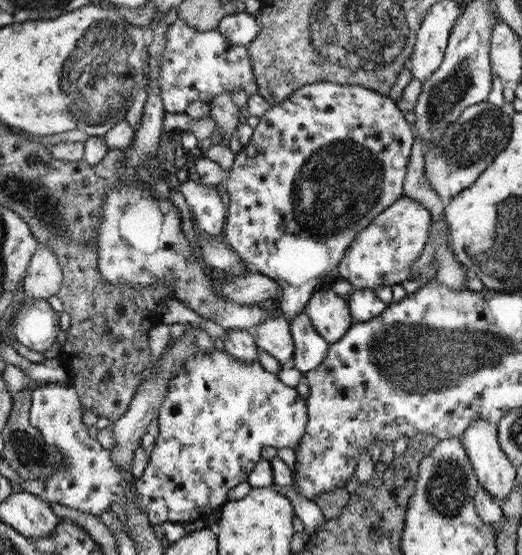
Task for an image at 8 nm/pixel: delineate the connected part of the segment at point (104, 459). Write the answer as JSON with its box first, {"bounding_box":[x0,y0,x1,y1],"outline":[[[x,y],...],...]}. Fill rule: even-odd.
{"bounding_box":[29,384,129,515],"outline":[[[39,384],[31,390],[29,422],[38,428],[48,444],[56,446],[63,455],[63,468],[43,479],[44,497],[82,513],[99,515],[112,507],[112,503],[125,505],[125,489],[129,489],[129,475],[112,459],[110,450],[104,449],[90,437],[88,427],[82,422],[85,407],[72,385]]]}

